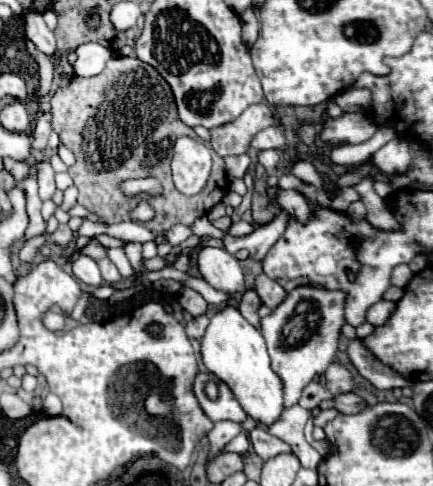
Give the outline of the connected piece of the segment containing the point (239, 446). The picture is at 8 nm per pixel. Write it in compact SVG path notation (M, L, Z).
M241 433L239 437L235 437L229 445L225 445L227 451L235 451L235 453L245 453L247 447L249 447L249 439L247 439L245 433Z

